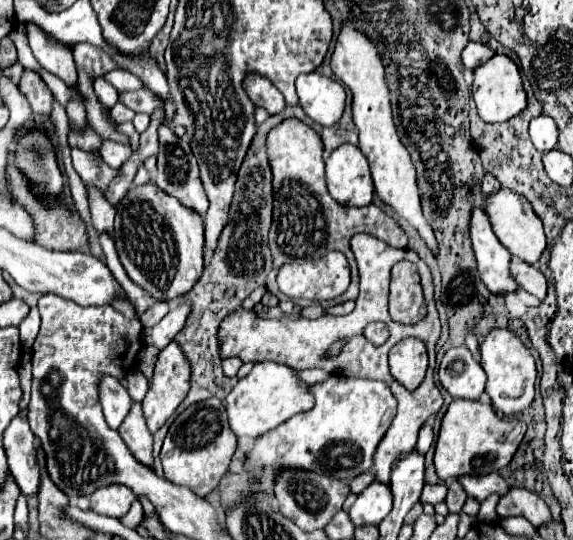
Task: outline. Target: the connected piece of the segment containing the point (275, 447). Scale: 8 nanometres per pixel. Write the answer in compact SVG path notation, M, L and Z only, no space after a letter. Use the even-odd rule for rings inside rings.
M330 376L324 384L310 388L316 406L308 412L296 414L276 430L260 436L244 462L240 474L226 474L228 486L220 492L222 510L234 506L234 500L242 500L250 494L252 482L262 482L270 466L270 482L278 468L304 468L320 474L334 476L338 480L350 480L372 468L374 452L384 438L396 416L396 400L384 382L358 380L346 376Z

